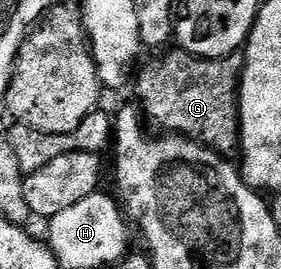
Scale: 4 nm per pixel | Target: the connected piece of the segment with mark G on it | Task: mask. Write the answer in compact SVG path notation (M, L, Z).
M242 51L231 52L227 56L212 60L198 54L190 56L187 52L171 52L168 56L163 56L160 60L145 65L143 73L138 73L139 85L136 86L135 92L143 99L141 112L146 123L160 133L189 136L193 140L202 142L206 148L218 152L220 156L234 157L234 152L236 155L241 148L239 142L239 81L243 78L244 59Z

